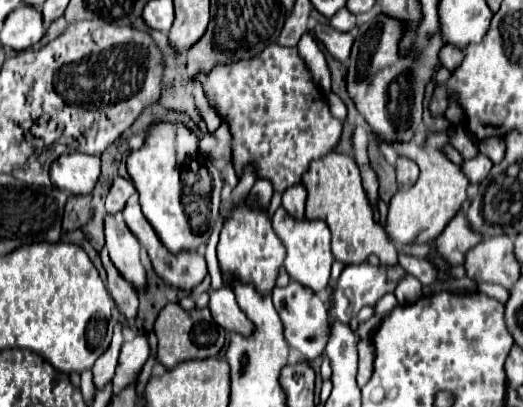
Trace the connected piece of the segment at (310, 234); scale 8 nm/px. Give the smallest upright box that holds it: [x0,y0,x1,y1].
[272,206,334,294]

